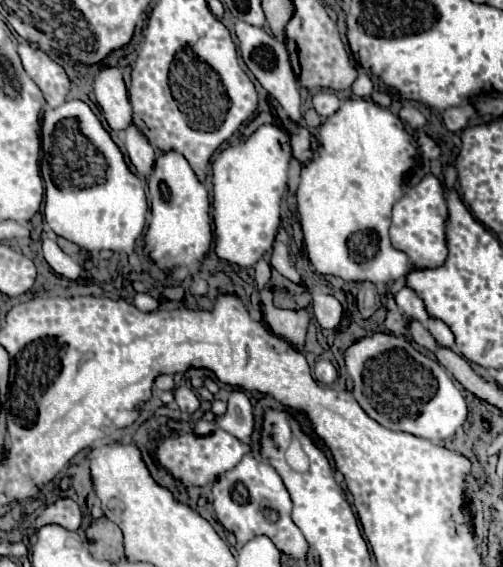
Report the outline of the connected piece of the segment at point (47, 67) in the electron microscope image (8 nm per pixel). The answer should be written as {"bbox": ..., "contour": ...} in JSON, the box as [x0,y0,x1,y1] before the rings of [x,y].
{"bbox":[18,41,70,107],"contour":[[[20,41],[18,53],[20,53],[26,73],[46,95],[44,97],[46,103],[50,107],[62,105],[62,101],[66,101],[66,95],[70,89],[70,79],[68,79],[64,67],[58,65],[56,61],[52,61],[38,45],[28,43],[28,41]]]}

